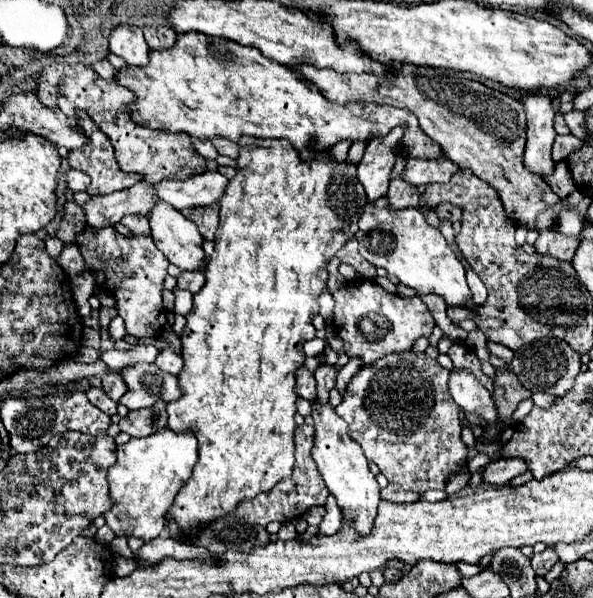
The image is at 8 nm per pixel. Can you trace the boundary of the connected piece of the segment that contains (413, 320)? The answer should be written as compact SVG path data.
M356 280L354 284L344 284L344 288L334 292L334 300L334 324L344 342L344 352L348 356L360 356L364 364L374 362L384 354L410 350L420 336L430 336L434 328L434 318L418 296L402 298L398 294L390 294L374 280Z

